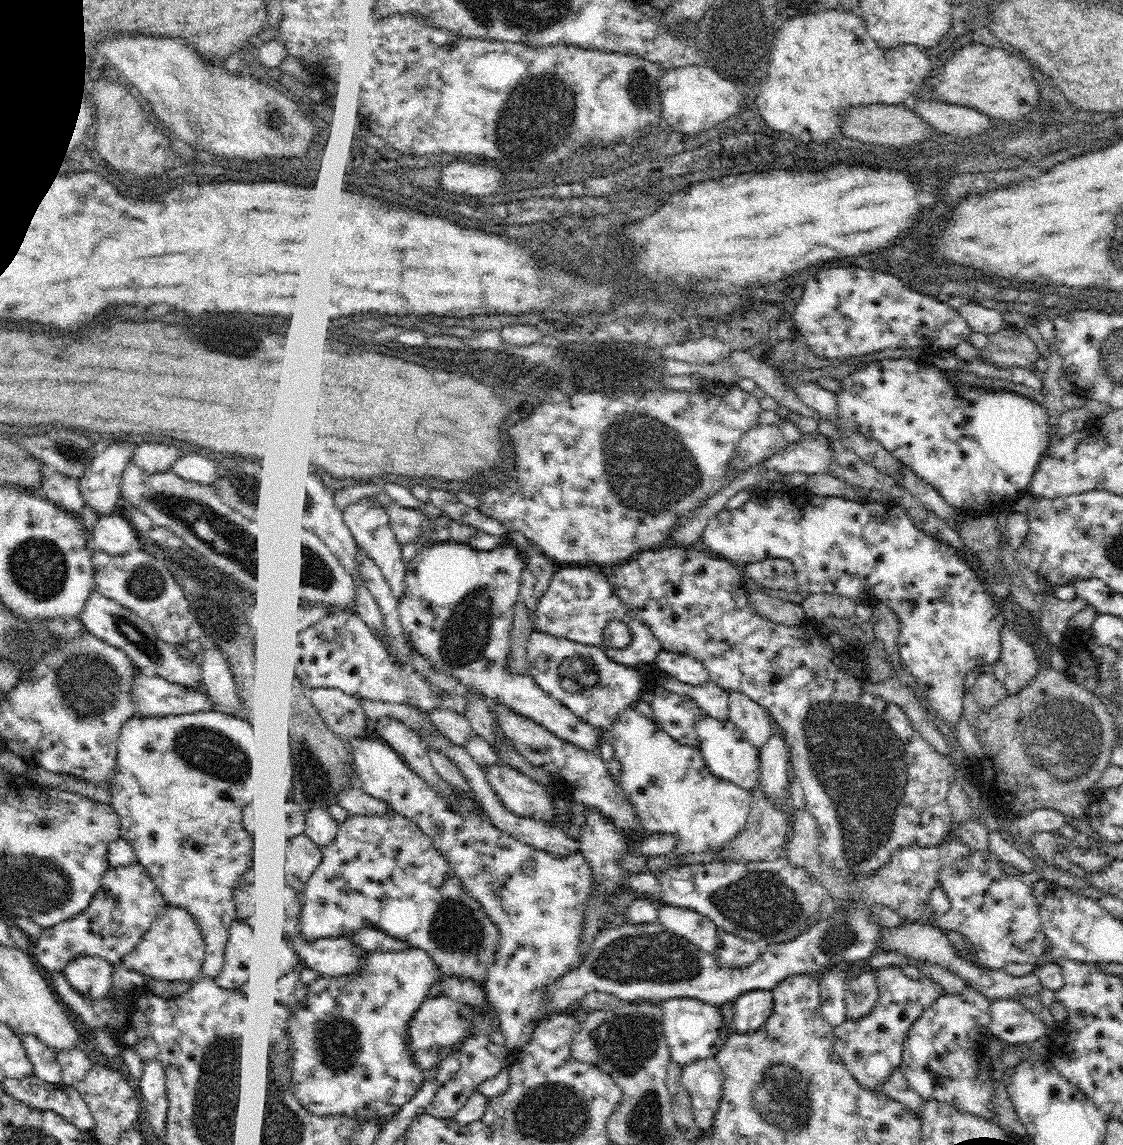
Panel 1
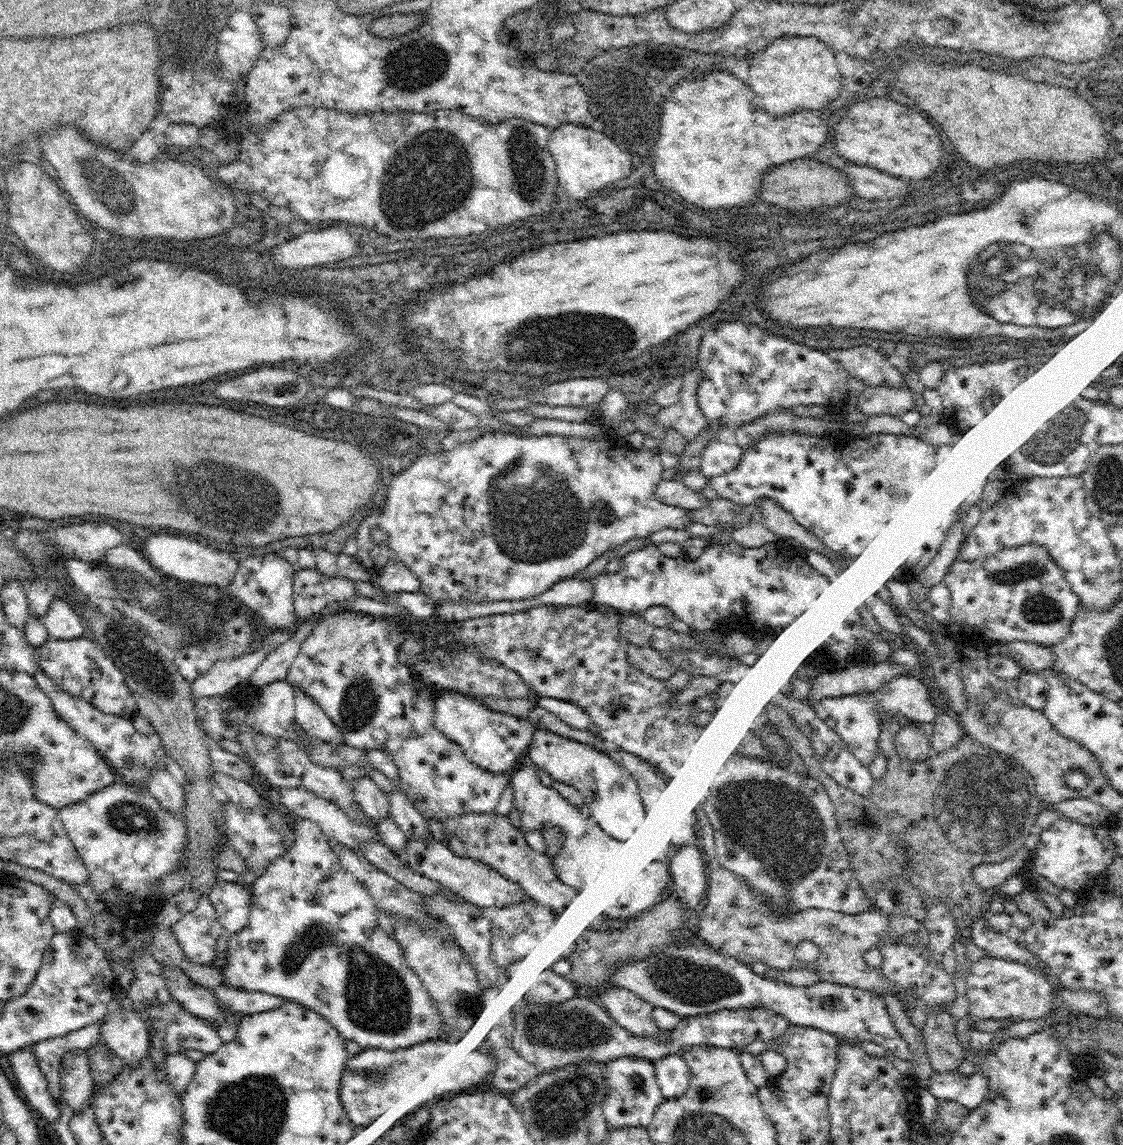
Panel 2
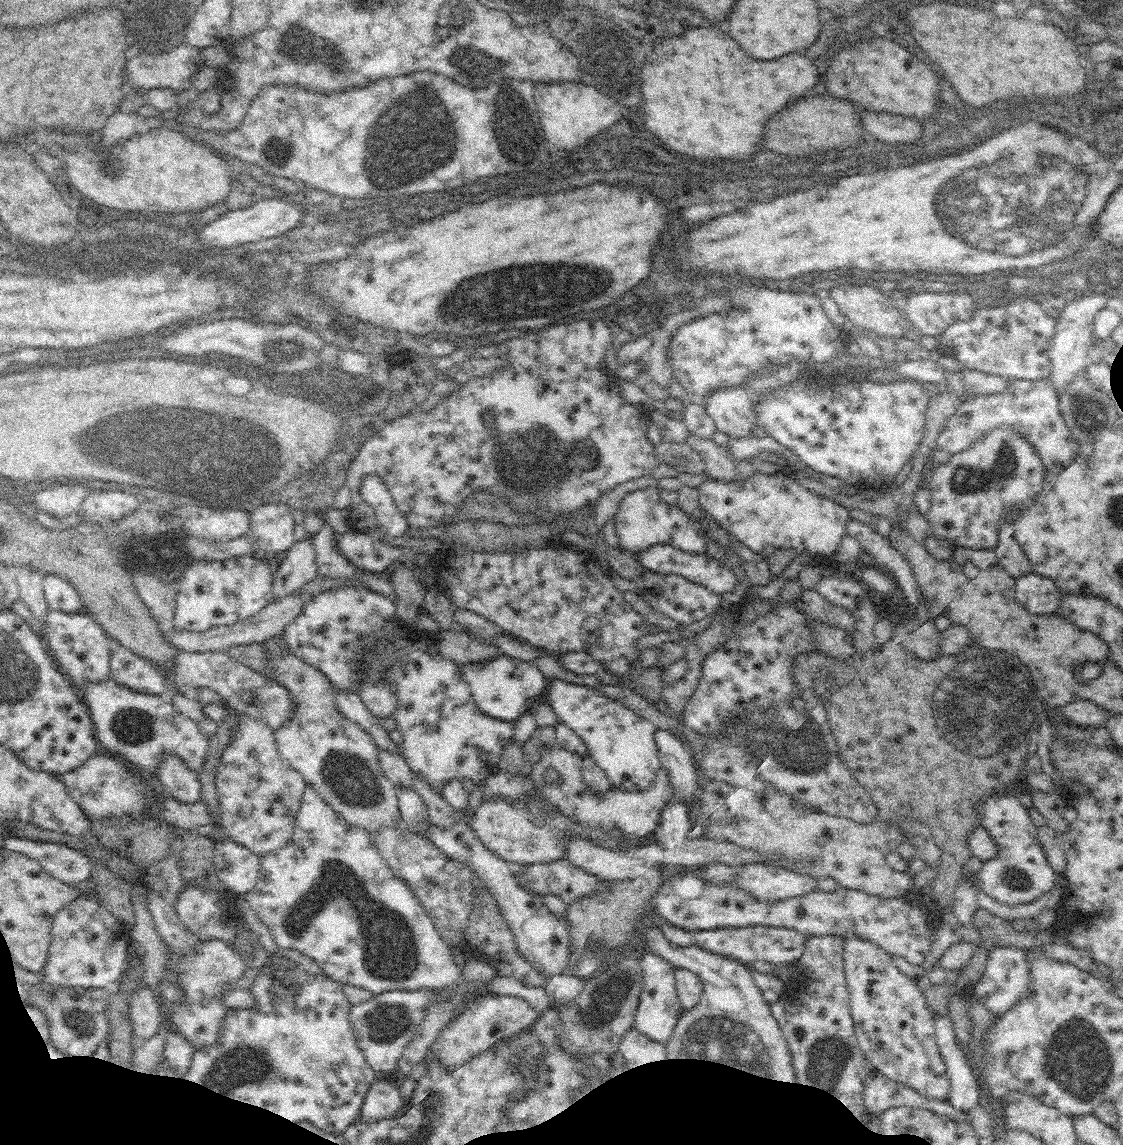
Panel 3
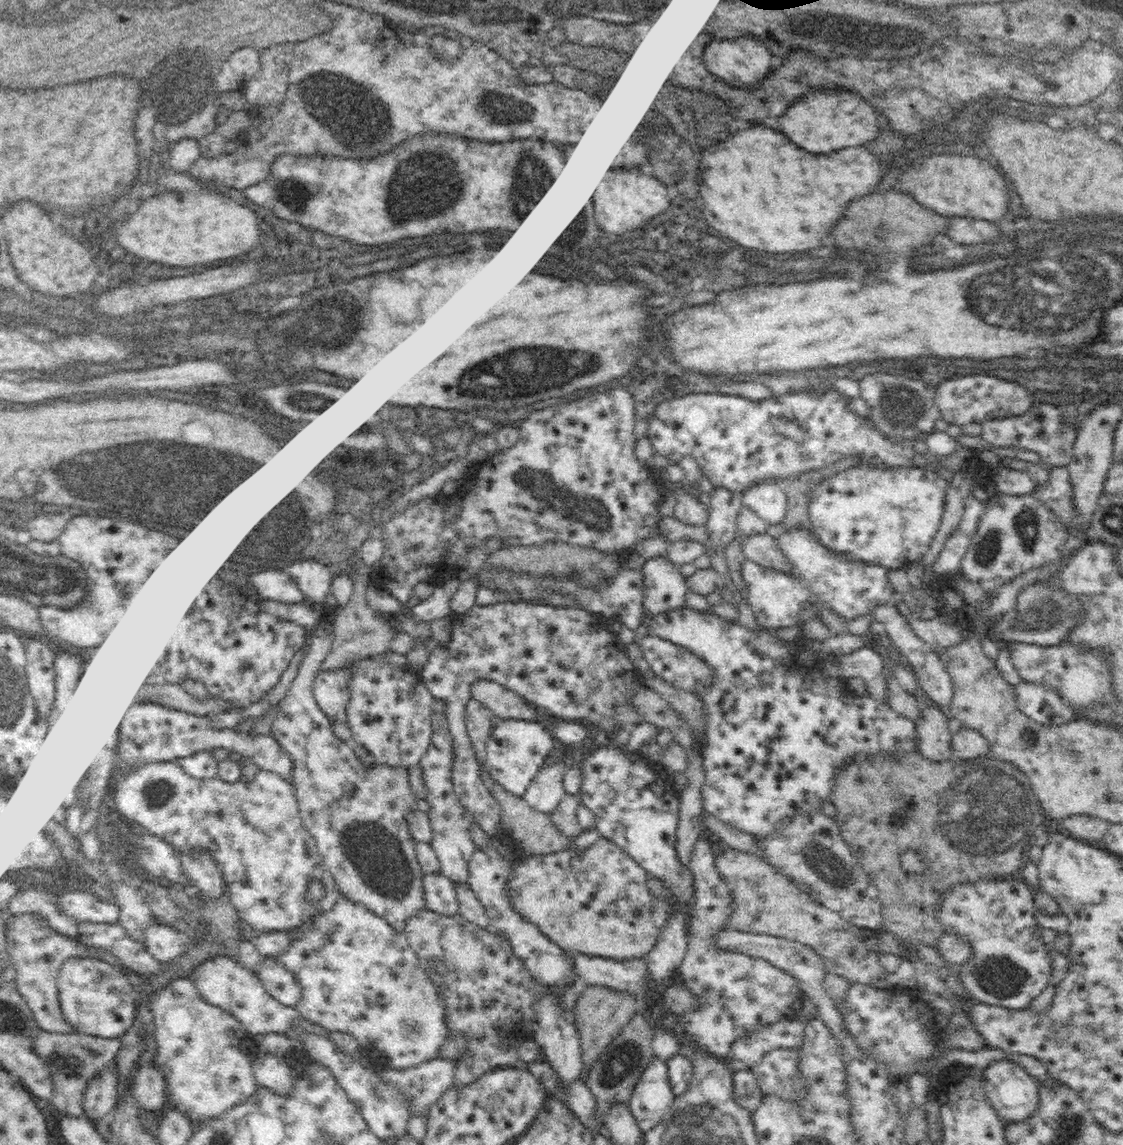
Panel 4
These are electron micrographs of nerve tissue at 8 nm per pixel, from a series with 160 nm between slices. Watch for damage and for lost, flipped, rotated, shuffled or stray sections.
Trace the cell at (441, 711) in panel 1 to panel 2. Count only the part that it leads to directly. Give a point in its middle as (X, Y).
(372, 799)

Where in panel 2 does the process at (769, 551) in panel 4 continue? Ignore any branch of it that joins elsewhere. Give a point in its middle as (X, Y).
(672, 492)

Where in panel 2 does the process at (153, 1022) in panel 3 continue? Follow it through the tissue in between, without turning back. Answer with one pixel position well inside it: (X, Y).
(124, 1030)

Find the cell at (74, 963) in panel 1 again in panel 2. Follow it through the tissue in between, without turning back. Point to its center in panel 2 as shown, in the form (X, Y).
(30, 1074)

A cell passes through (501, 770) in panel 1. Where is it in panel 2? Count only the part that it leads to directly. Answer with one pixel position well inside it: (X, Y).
(473, 881)

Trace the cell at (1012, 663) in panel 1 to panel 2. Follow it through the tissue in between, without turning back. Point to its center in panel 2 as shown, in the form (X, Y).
(948, 732)

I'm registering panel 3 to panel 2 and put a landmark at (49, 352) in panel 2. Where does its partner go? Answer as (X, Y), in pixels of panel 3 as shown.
(32, 314)

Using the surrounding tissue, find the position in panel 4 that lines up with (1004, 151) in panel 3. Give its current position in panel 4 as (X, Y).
(1048, 245)

